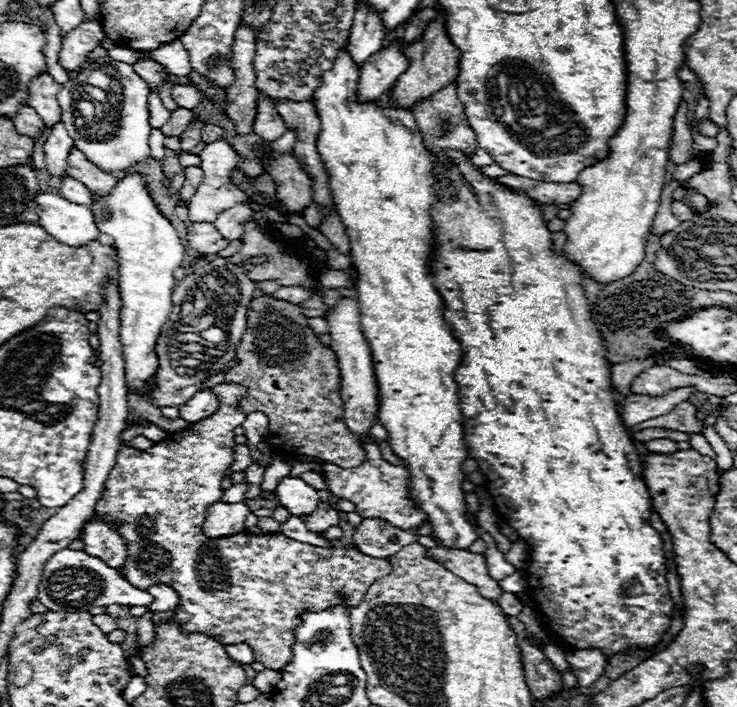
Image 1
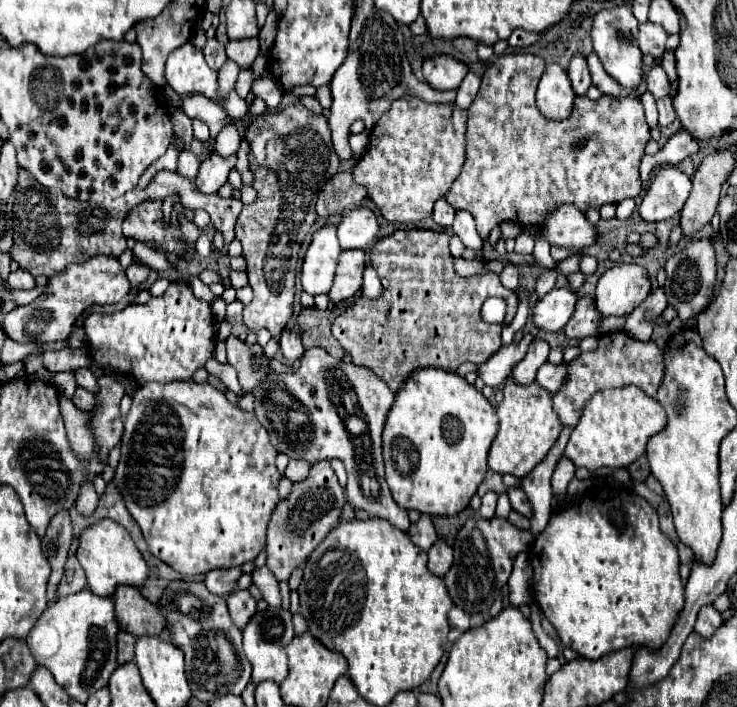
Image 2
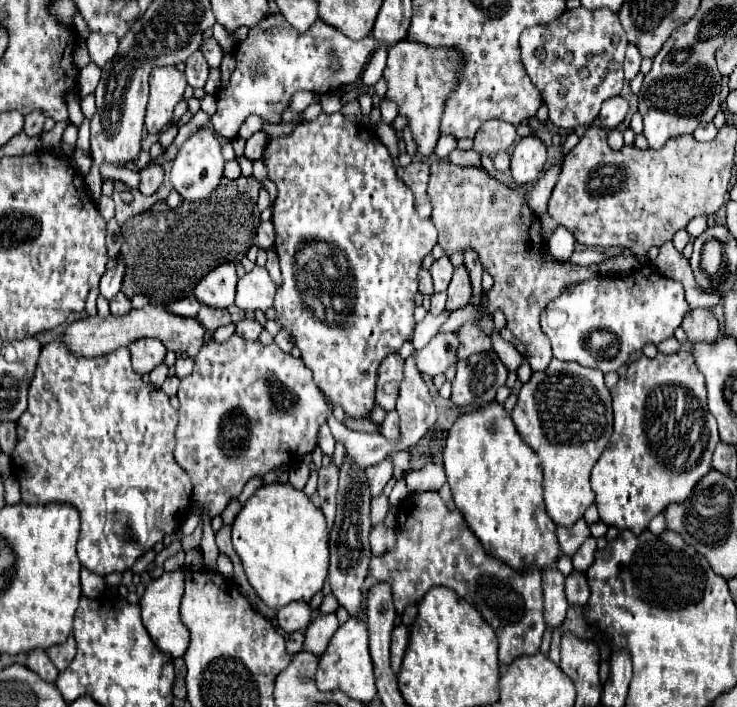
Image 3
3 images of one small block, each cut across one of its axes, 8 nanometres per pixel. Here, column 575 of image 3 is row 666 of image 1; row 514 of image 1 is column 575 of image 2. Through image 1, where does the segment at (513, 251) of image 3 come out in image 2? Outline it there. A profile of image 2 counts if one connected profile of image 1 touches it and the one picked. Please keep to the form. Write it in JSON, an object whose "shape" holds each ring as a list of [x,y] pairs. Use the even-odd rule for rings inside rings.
{"shape":[[[534,54],[500,56],[484,72],[478,96],[468,108],[468,160],[464,160],[458,178],[446,194],[446,202],[450,202],[454,210],[466,210],[474,216],[482,240],[502,222],[540,230],[546,216],[562,204],[574,204],[580,210],[588,210],[608,202],[618,204],[624,198],[638,198],[642,192],[638,166],[644,146],[650,140],[642,102],[634,96],[602,96],[596,102],[588,96],[576,96],[570,118],[546,120],[534,102],[534,92],[544,68],[544,60]]]}

